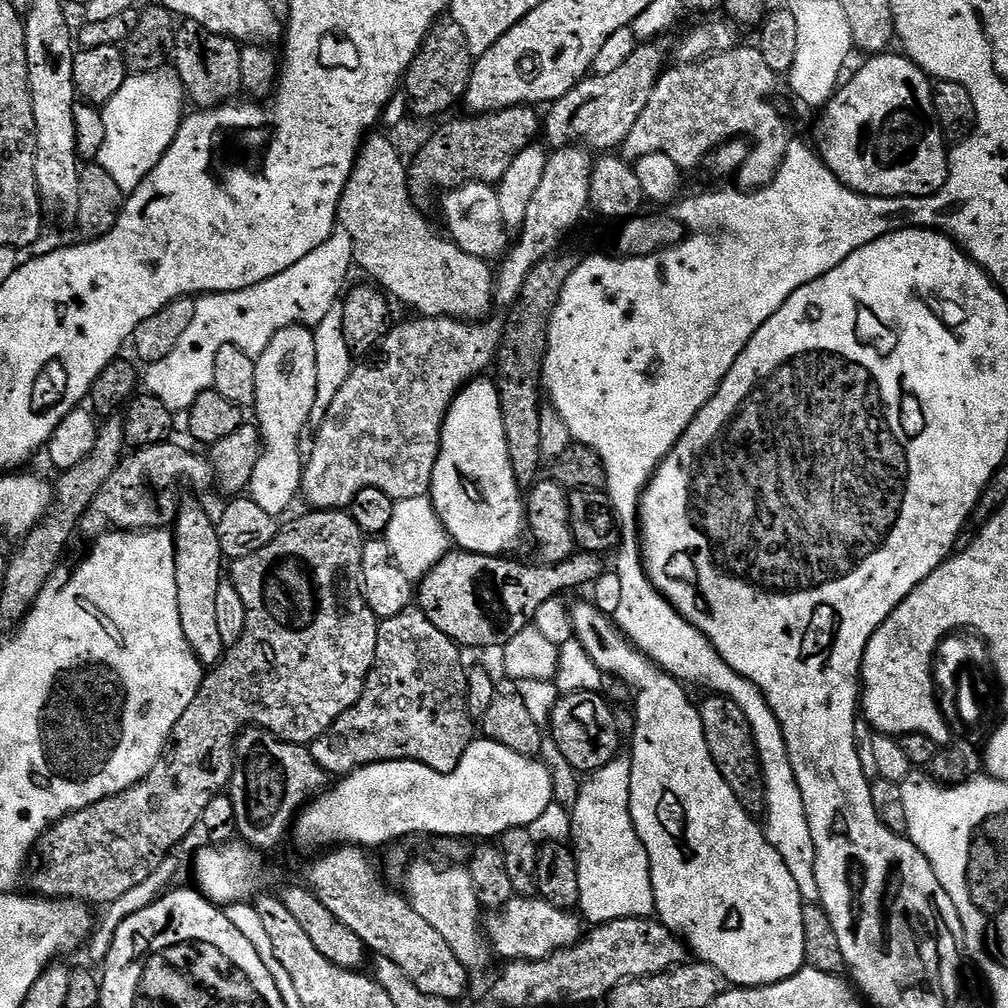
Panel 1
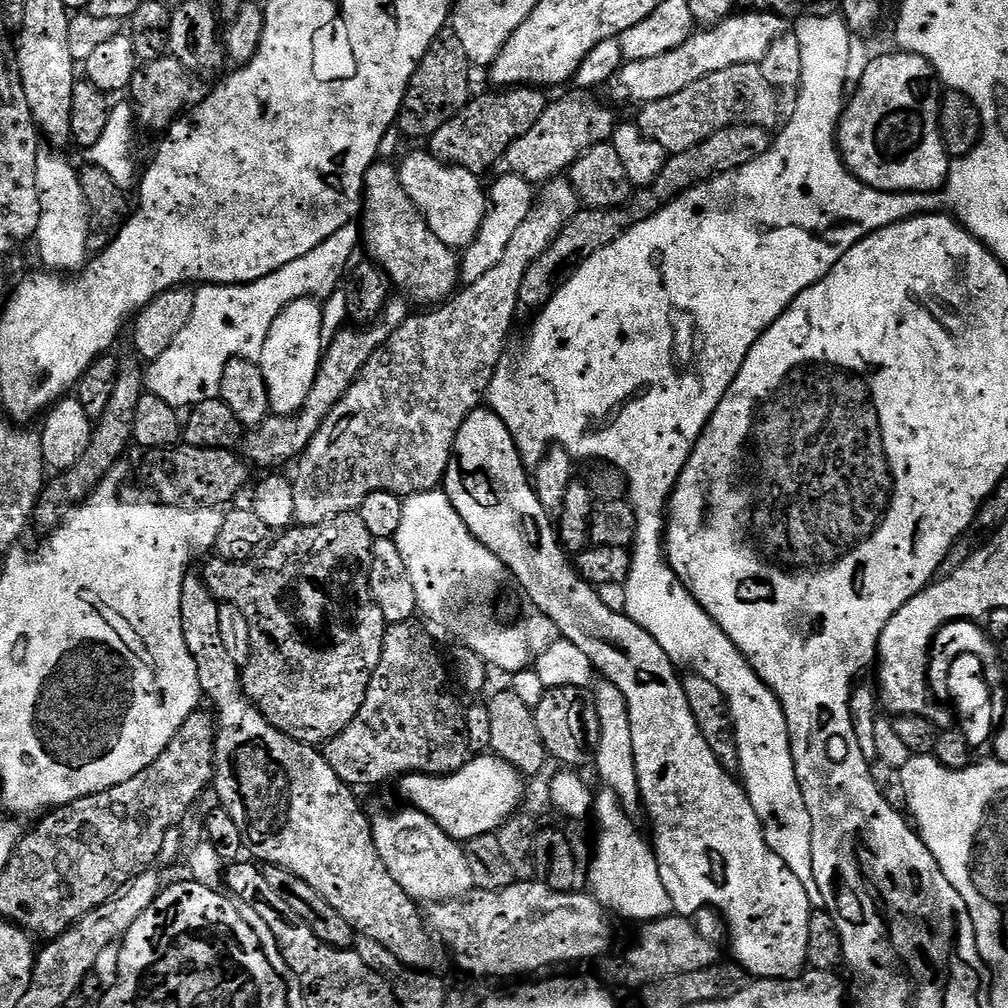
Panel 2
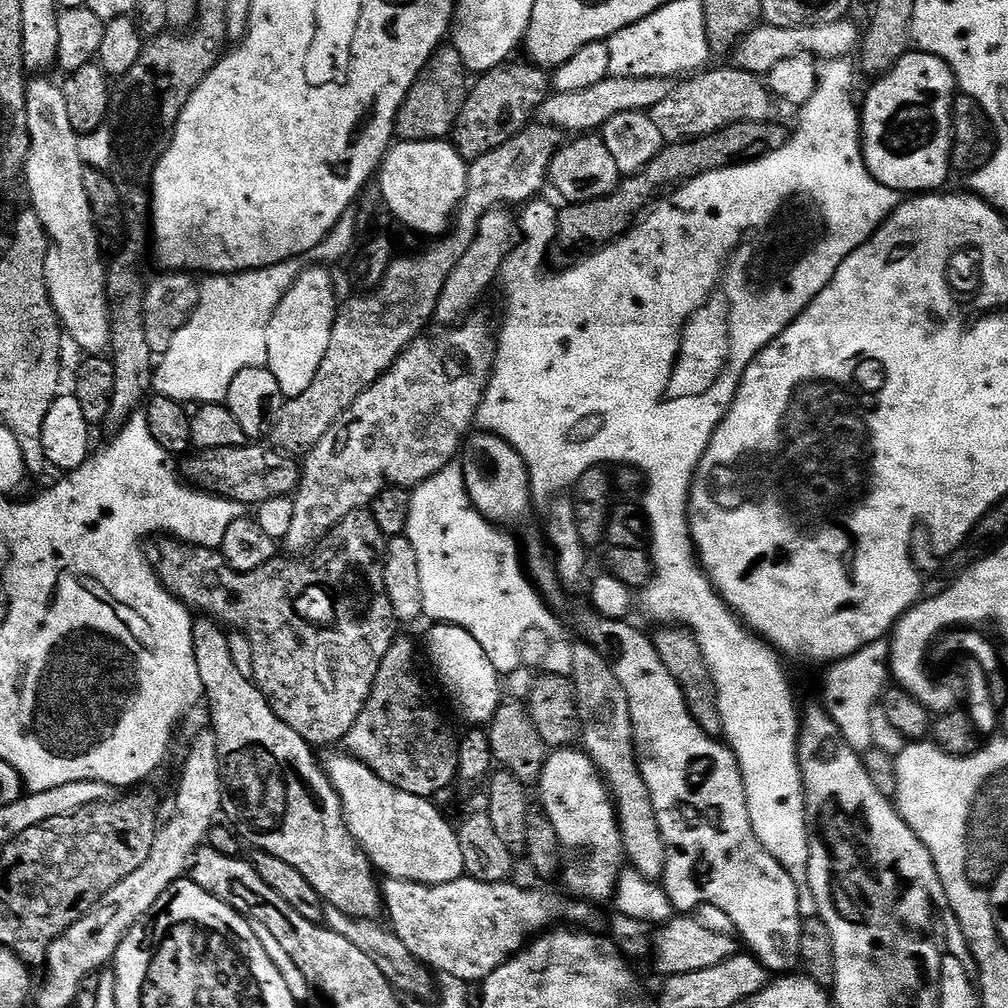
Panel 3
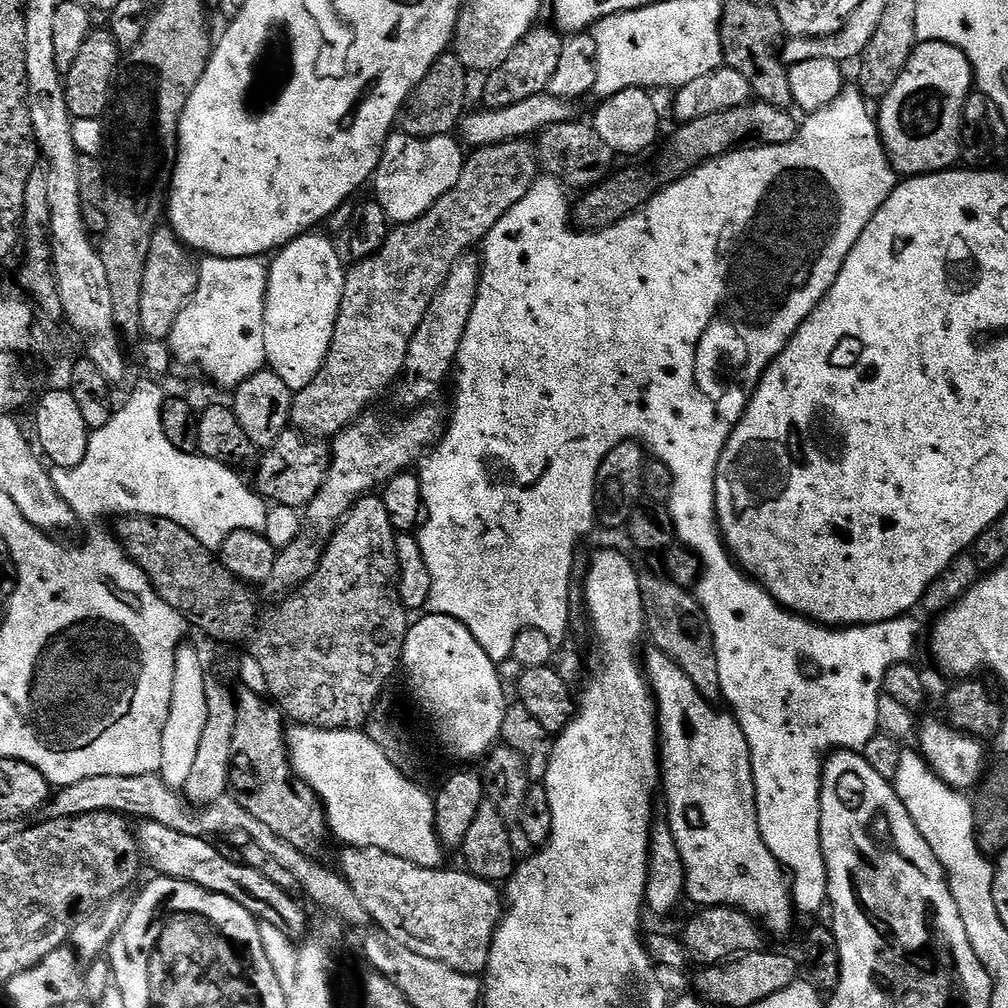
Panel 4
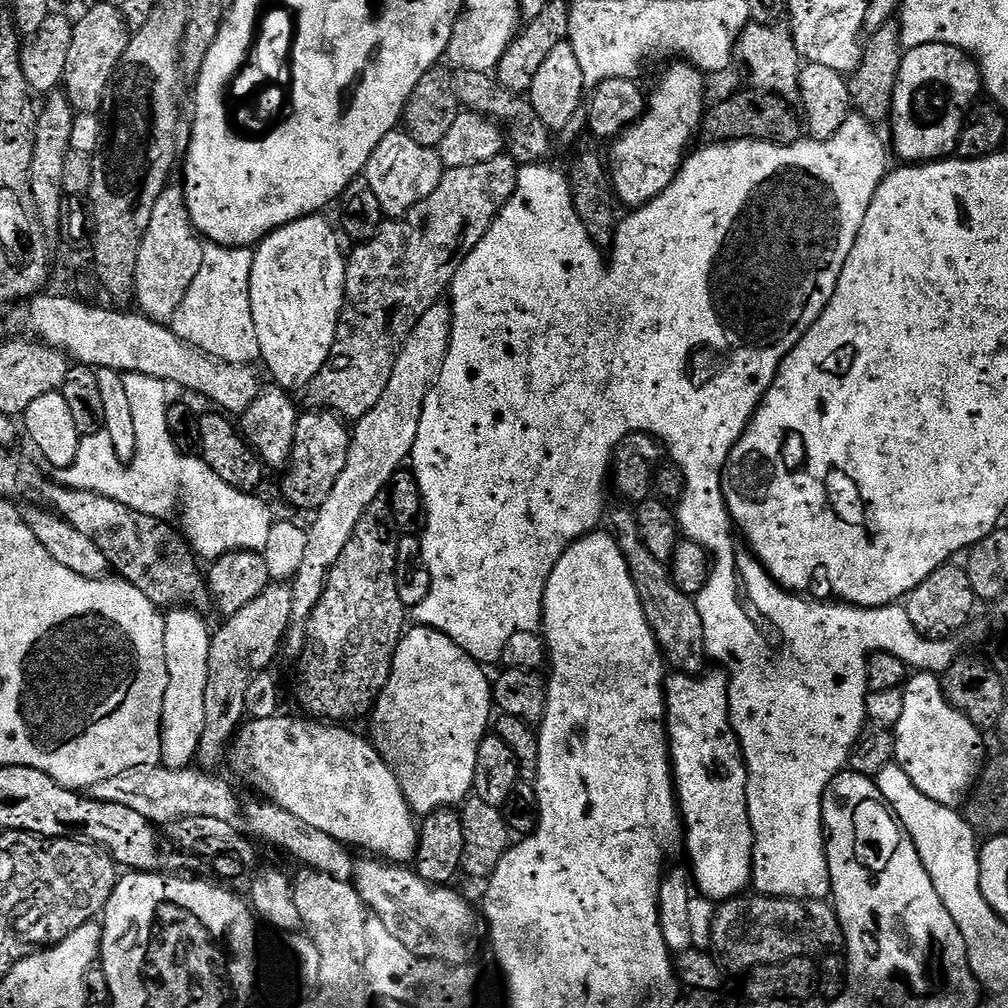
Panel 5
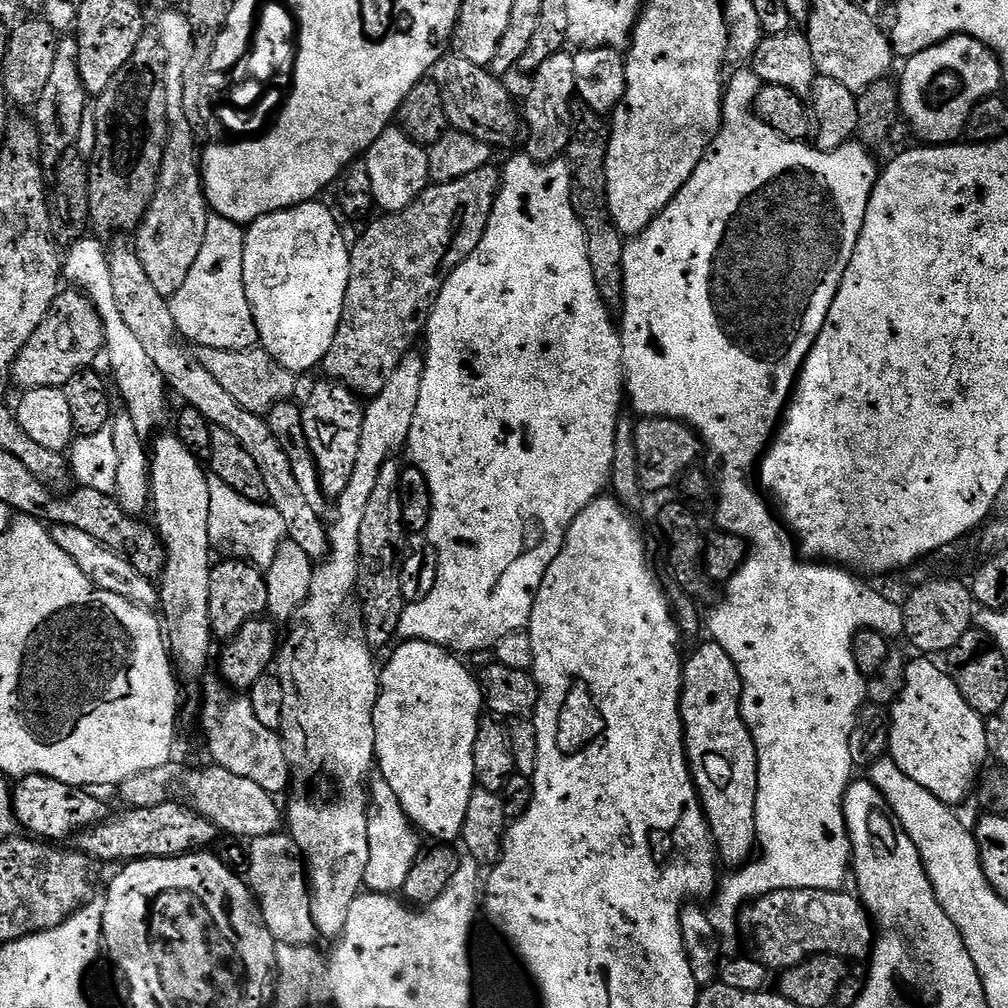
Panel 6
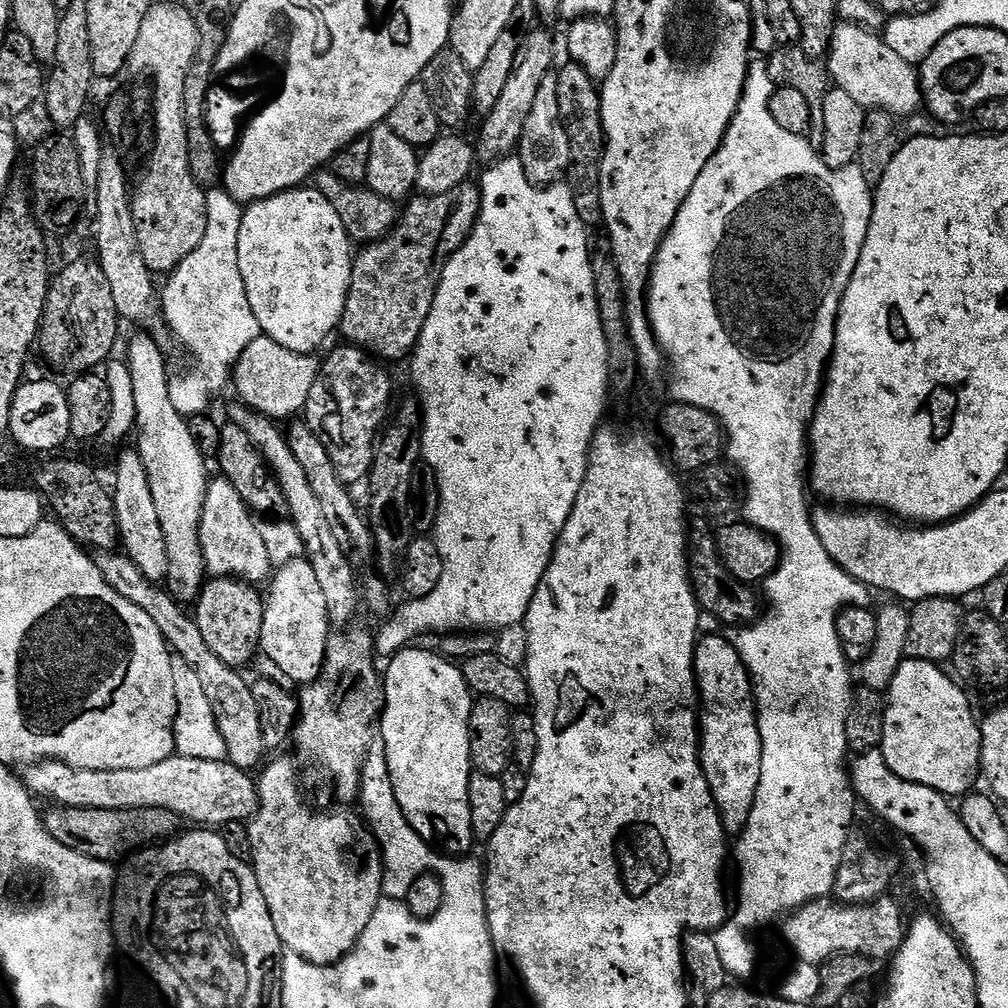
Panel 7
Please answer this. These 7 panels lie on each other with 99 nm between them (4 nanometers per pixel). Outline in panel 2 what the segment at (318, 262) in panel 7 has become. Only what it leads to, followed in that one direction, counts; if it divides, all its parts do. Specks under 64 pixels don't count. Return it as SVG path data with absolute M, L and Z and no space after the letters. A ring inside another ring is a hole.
M316 298L290 302L290 306L286 306L278 318L274 318L274 326L270 326L270 334L266 334L258 363L262 378L266 378L272 412L277 416L297 415L316 381L326 349L322 338L321 305L321 301Z

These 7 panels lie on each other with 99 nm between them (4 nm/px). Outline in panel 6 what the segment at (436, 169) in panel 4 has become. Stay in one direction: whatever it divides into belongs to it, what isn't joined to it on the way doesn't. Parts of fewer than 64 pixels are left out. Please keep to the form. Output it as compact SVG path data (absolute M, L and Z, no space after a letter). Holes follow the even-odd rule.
M389 126L368 148L366 159L370 170L372 198L375 207L381 208L381 213L401 212L429 187L427 151L399 127Z

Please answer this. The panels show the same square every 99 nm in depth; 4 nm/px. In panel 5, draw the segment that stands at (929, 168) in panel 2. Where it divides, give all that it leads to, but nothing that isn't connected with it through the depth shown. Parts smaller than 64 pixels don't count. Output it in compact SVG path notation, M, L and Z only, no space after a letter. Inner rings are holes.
M927 44L903 53L890 117L892 140L904 162L935 162L951 157L960 143L960 131L969 108L982 92L980 69L961 48Z

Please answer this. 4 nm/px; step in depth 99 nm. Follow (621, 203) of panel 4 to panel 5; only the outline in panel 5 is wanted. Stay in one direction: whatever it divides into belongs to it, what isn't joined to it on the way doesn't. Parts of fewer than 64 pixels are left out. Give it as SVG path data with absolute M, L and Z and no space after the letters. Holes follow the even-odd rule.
M741 90L737 96L724 100L707 109L702 117L702 132L712 142L730 140L766 140L773 144L787 146L796 143L802 136L802 120L792 113L793 105L773 93Z

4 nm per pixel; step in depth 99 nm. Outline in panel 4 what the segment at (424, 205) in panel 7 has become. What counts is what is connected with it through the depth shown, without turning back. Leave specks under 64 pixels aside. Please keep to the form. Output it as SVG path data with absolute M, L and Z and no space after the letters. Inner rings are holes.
M511 140L505 144L495 144L489 148L477 148L467 157L467 159L465 159L464 169L460 175L459 182L455 184L446 195L442 198L438 198L438 202L434 206L430 206L430 210L426 210L426 214L422 214L422 218L418 218L409 224L395 225L395 227L389 231L386 242L373 256L357 259L355 261L356 265L350 270L347 269L344 278L344 293L342 294L342 302L340 303L338 318L334 326L334 338L332 339L332 345L328 351L328 356L324 360L324 364L318 370L318 374L310 382L310 386L306 386L301 392L295 393L292 397L290 424L295 431L308 438L331 438L335 436L336 433L347 428L349 424L359 420L362 413L367 409L364 408L367 404L374 403L388 387L391 389L393 385L401 379L402 373L404 372L404 363L406 362L408 351L410 350L410 342L414 338L414 330L418 330L422 318L426 318L426 310L430 306L434 294L442 286L442 282L446 282L446 278L450 274L454 262L459 256L465 255L469 250L475 249L472 248L475 244L477 247L477 245L483 241L484 237L488 235L488 231L490 231L491 228L528 193L530 186L536 179L538 179L538 160L534 155L534 148L531 143L525 142L524 140Z

